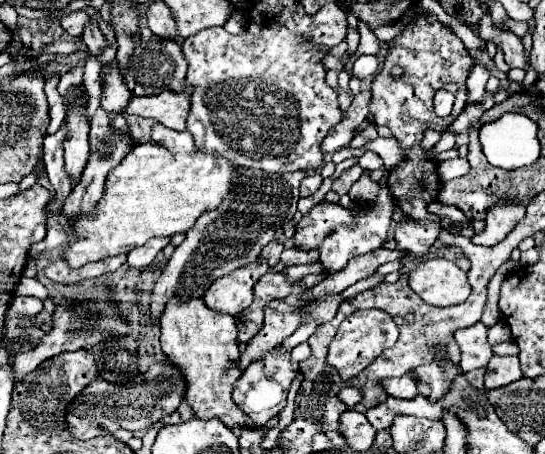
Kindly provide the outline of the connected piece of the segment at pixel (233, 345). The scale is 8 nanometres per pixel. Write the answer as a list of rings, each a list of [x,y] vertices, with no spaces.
[[[173,296],[163,314],[161,314],[161,348],[167,354],[167,358],[177,364],[187,380],[187,402],[191,404],[191,408],[195,410],[197,418],[209,420],[213,416],[217,416],[219,420],[223,420],[225,426],[235,428],[235,426],[253,426],[251,418],[247,418],[247,414],[233,402],[231,392],[235,388],[237,378],[241,376],[239,370],[235,370],[233,362],[239,358],[239,350],[237,350],[237,324],[235,318],[229,314],[221,314],[211,310],[203,298],[181,298],[181,296]]]

